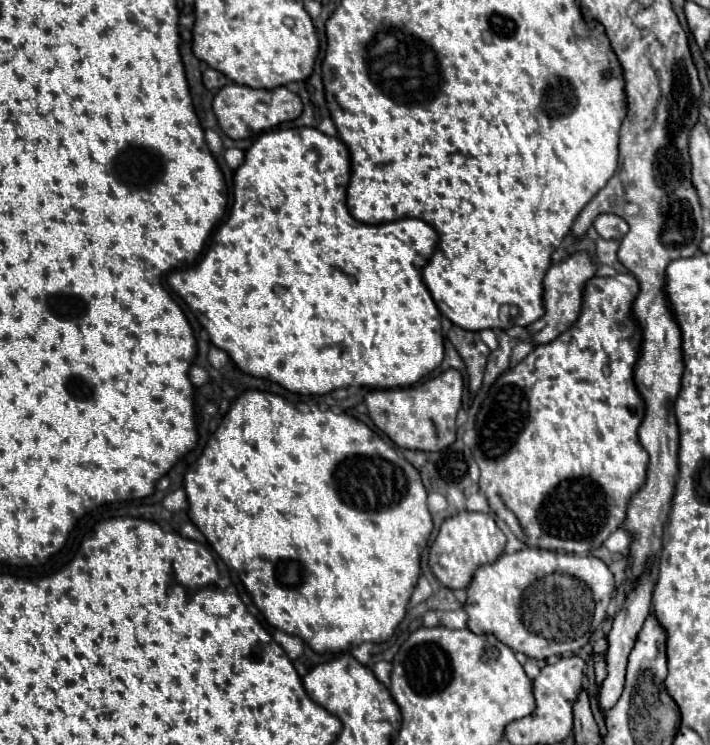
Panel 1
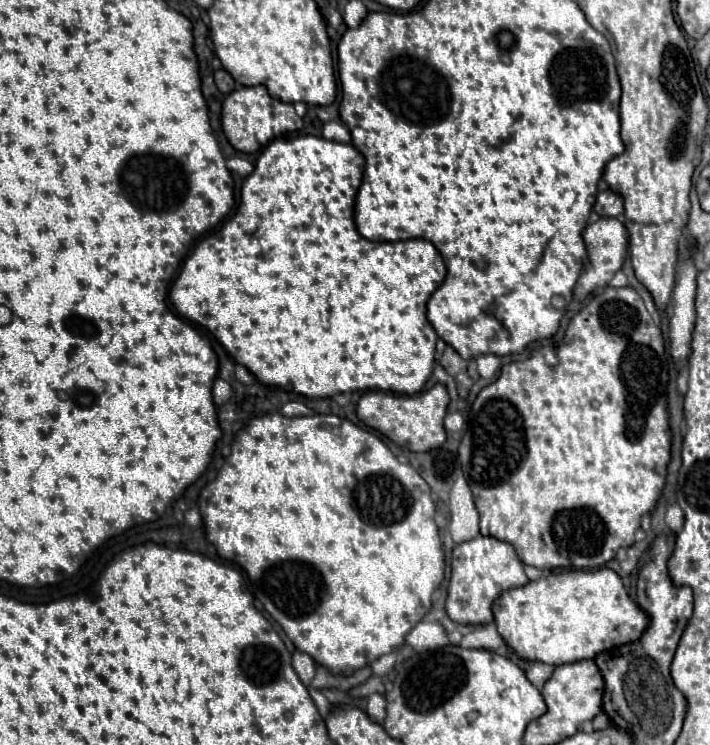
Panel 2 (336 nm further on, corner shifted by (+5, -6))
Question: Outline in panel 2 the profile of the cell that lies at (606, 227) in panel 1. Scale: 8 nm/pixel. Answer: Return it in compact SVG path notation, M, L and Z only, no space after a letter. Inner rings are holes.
M604 189L598 193L594 211L600 217L620 217L624 213L624 199L620 197L620 193L612 189Z

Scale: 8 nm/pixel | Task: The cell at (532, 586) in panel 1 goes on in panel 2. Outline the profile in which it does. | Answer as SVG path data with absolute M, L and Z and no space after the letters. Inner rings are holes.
M612 569L594 571L564 571L550 573L524 587L514 587L502 593L494 603L494 621L504 641L516 651L520 659L542 661L550 665L564 665L582 659L594 659L598 653L626 643L634 643L648 627L648 613L626 593L622 579Z

